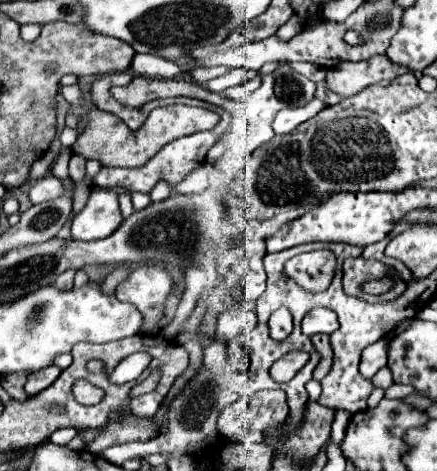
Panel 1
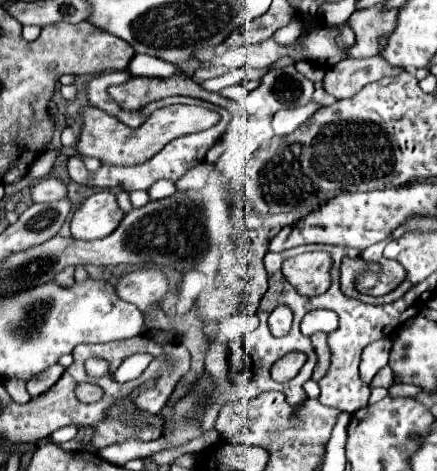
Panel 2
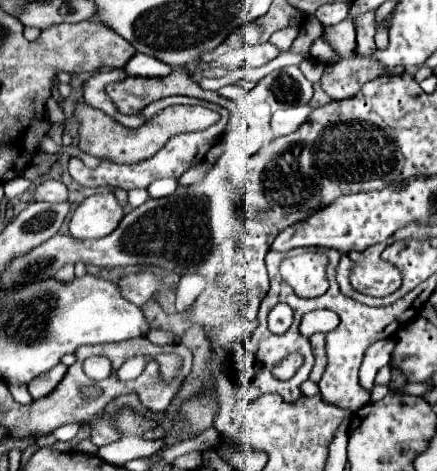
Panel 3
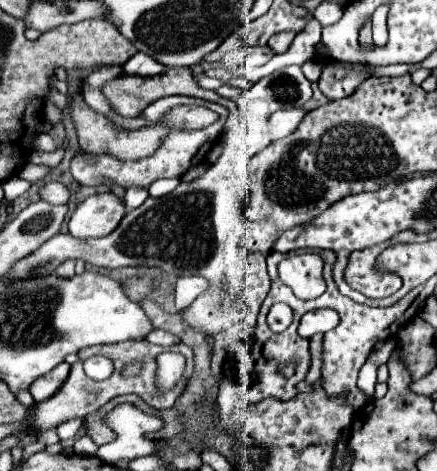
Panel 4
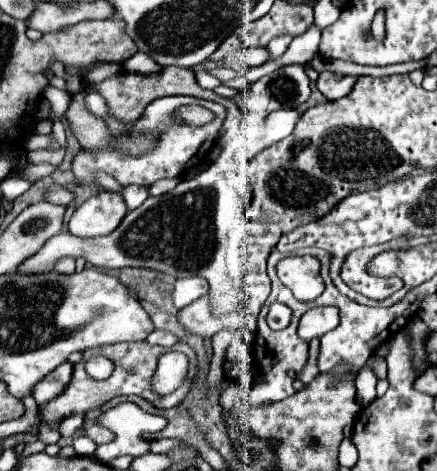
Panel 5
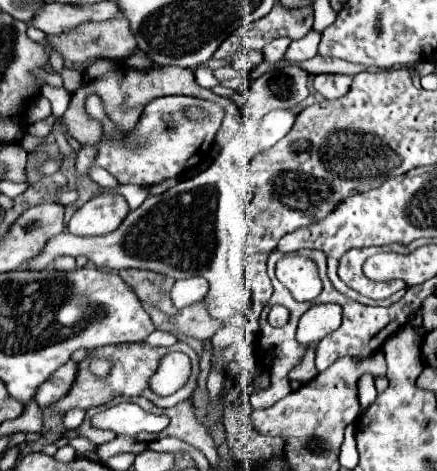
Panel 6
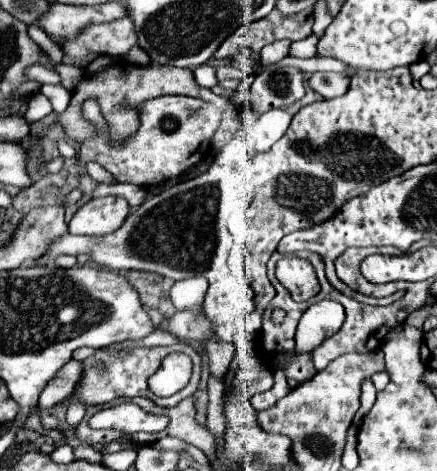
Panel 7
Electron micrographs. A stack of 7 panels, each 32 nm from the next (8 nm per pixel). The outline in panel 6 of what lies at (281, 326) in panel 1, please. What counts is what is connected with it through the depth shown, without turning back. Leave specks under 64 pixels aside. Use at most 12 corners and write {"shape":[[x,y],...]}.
{"shape":[[272,306],[268,322],[284,326],[288,322],[288,310],[284,306]]}

